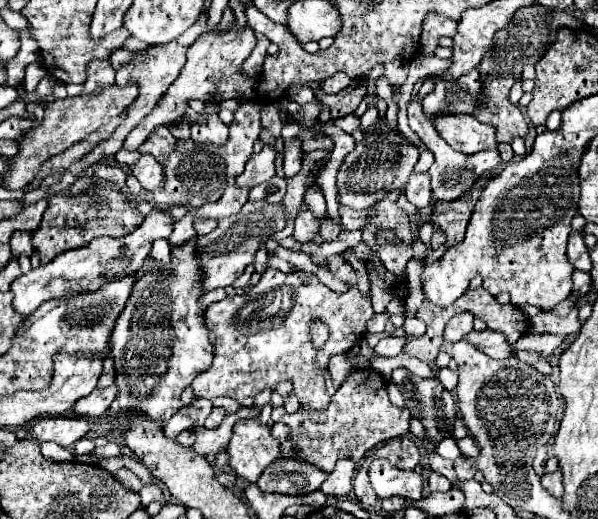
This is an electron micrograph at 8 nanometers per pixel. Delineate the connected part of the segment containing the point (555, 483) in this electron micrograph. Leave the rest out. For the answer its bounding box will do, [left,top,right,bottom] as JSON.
[541,470,563,498]

